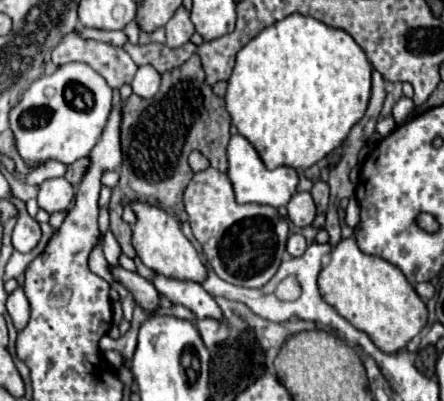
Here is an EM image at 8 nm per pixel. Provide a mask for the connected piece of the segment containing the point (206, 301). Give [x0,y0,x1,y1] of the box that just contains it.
[154,276,226,322]

